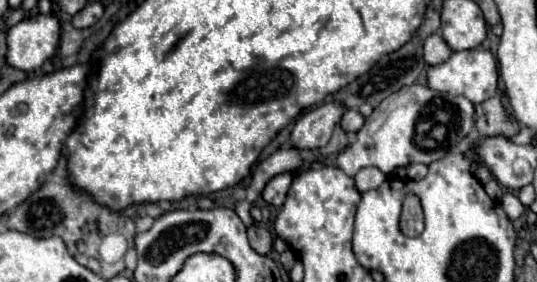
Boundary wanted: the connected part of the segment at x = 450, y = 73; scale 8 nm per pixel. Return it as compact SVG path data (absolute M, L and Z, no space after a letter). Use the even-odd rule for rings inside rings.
M478 48L478 50L464 50L464 52L454 52L448 62L440 66L432 66L428 70L428 86L432 90L452 94L452 96L464 96L472 104L482 104L484 100L492 98L498 88L498 62L492 56L490 50Z

